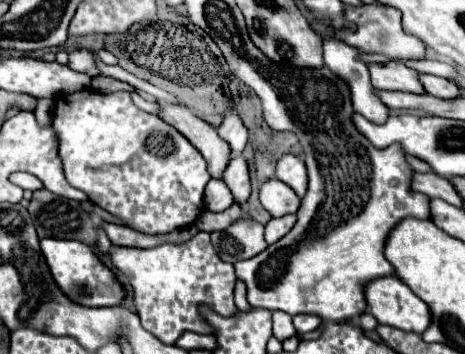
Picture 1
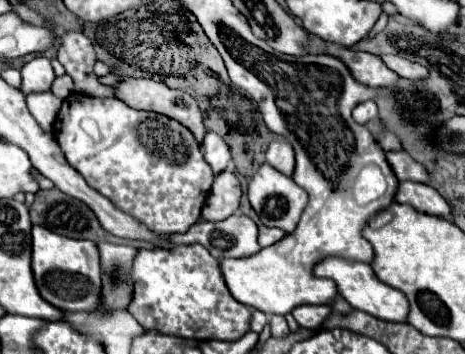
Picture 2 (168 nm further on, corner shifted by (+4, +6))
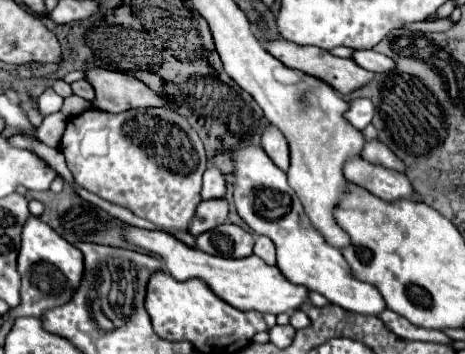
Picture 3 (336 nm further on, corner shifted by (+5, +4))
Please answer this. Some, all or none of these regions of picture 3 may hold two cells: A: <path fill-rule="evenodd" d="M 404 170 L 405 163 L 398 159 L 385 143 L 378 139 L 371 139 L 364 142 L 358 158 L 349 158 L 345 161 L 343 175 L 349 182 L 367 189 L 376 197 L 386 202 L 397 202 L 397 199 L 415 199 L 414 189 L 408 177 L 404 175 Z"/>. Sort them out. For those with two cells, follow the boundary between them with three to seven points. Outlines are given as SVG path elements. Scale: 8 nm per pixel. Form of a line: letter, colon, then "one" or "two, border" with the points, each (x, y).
A: two, border (359, 156), (367, 161), (385, 166), (388, 169), (403, 172)

